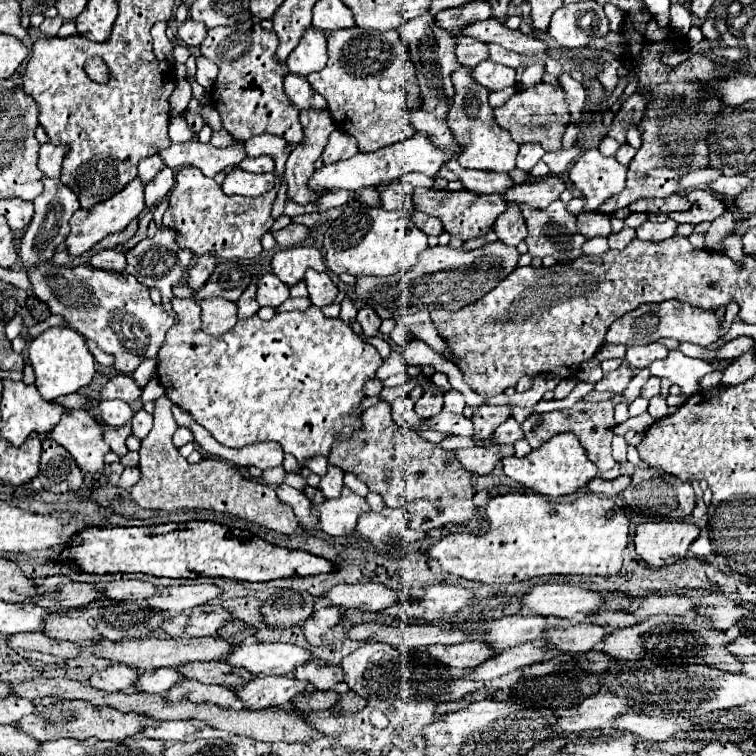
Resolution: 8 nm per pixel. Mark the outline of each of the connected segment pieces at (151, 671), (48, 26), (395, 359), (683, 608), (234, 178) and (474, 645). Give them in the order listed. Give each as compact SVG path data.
M147 668L145 672L141 672L137 688L139 692L167 692L169 688L173 688L173 684L177 684L181 678L181 672L177 672L177 668Z
M57 16L57 18L45 18L45 20L43 20L43 24L39 26L39 30L41 30L41 34L43 34L43 36L53 38L53 36L57 36L57 32L59 32L61 24L63 24L63 18L61 18L61 16Z
M393 350L391 356L385 358L383 364L379 366L377 378L379 380L385 380L385 378L389 378L393 374L403 374L405 368L407 368L407 364L405 364L405 358L403 358L403 352L401 350Z
M645 596L637 598L627 612L637 616L651 616L651 614L685 614L691 608L691 602L685 596Z
M233 168L223 182L223 192L225 194L241 194L241 196L261 196L263 192L271 190L275 182L273 174L255 174L255 172L245 172L241 168Z
M473 640L451 646L429 646L427 654L447 668L475 668L493 656L493 648L489 648L485 642Z

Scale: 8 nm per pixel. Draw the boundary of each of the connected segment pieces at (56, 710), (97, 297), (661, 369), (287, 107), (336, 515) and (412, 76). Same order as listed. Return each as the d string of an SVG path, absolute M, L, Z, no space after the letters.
M41 698L35 702L35 710L21 718L15 726L23 732L35 736L37 740L57 740L57 738L79 738L85 740L89 736L97 736L99 740L125 740L133 734L139 734L145 728L149 716L141 716L137 712L117 712L115 708L93 708L93 704L85 704L85 700L53 700Z
M43 176L43 192L33 200L35 214L25 230L19 248L19 262L29 276L31 292L47 302L51 314L59 314L75 328L81 336L95 340L97 348L115 356L115 370L131 374L145 358L155 358L159 346L165 340L167 330L175 324L163 306L155 306L149 298L149 288L143 286L135 276L125 276L107 270L95 270L91 266L69 268L55 266L55 248L69 234L69 218L79 210L79 200L59 180L49 180Z
M679 350L669 352L665 360L655 360L649 366L653 376L659 378L669 378L671 384L677 384L685 396L691 396L699 390L697 382L705 376L711 374L715 368L707 360L697 360L681 354Z
M255 22L209 28L201 44L201 54L219 66L219 76L211 90L211 104L219 110L223 128L239 142L247 142L265 132L281 136L289 144L301 142L303 128L299 112L283 92L283 80L289 68L285 68L285 60L275 58L277 44L277 34Z
M347 486L343 488L339 498L325 500L317 506L321 518L321 530L329 536L345 536L349 534L361 512L367 512L369 506L365 498L353 494Z
M357 26L335 30L329 36L327 50L329 50L327 66L321 72L309 74L307 80L313 86L313 90L327 100L329 112L333 120L337 122L337 128L343 128L343 132L357 138L361 152L373 152L415 134L415 128L411 124L411 114L423 104L421 88L417 84L415 64L397 30L373 32L373 30L357 28Z

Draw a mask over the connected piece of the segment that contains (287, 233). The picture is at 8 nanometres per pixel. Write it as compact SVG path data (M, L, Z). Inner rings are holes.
M289 224L277 232L273 232L273 238L277 240L279 248L289 248L289 246L297 246L305 240L307 236L307 228L301 224Z

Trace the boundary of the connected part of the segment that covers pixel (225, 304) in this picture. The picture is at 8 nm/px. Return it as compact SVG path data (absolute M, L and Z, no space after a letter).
M211 298L199 302L201 306L201 320L203 320L203 330L207 334L219 336L229 332L235 322L237 322L237 304L223 300L223 298Z

